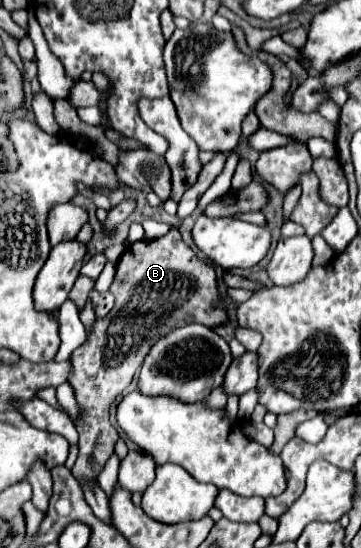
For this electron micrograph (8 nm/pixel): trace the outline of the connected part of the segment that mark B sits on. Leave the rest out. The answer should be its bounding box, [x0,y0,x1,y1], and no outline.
[69,229,229,483]

